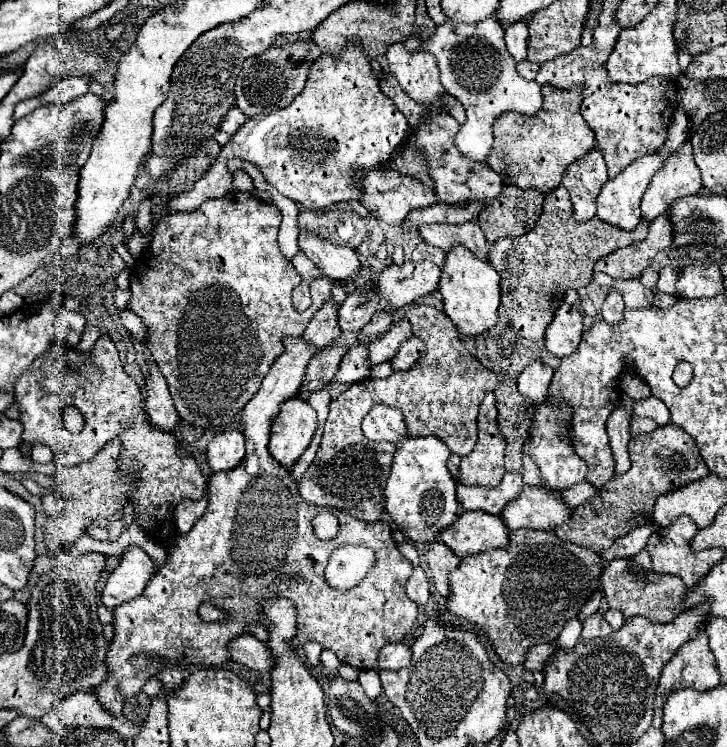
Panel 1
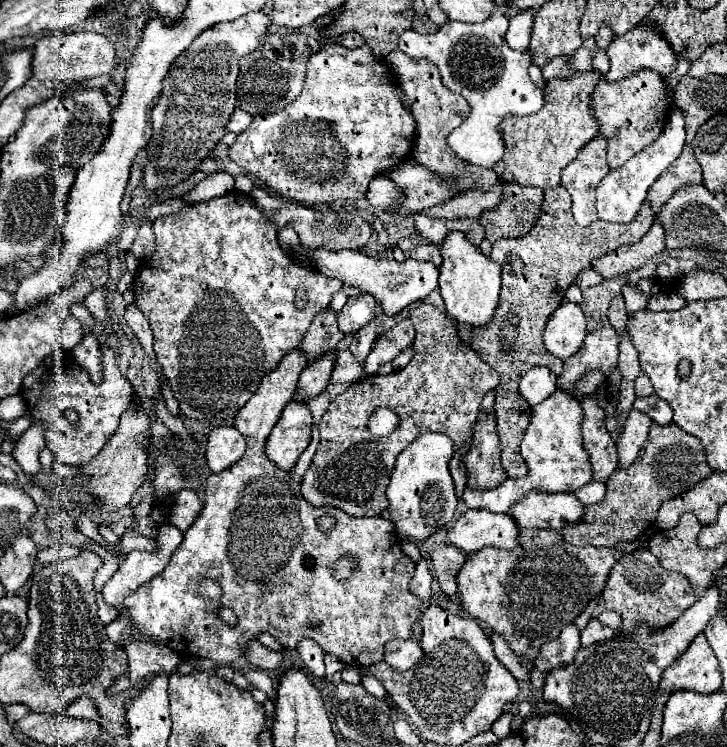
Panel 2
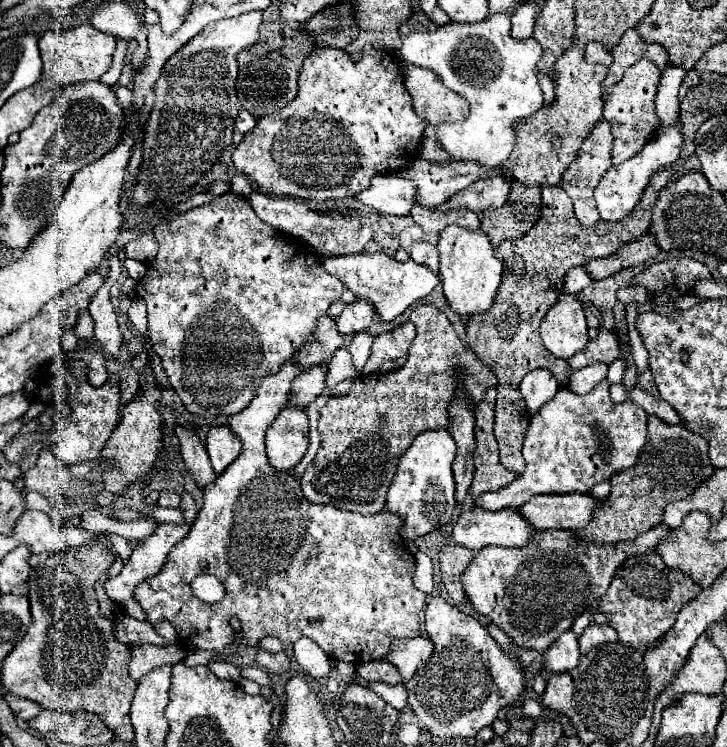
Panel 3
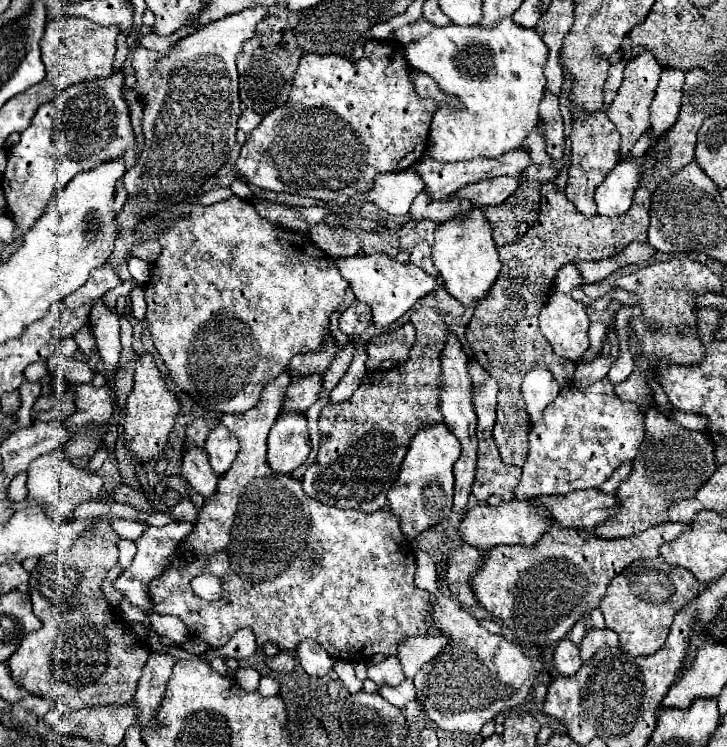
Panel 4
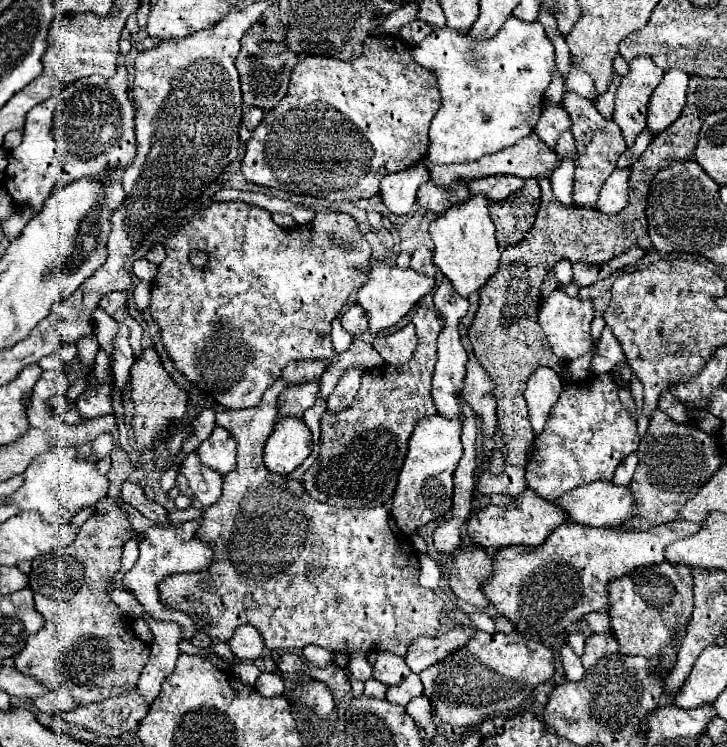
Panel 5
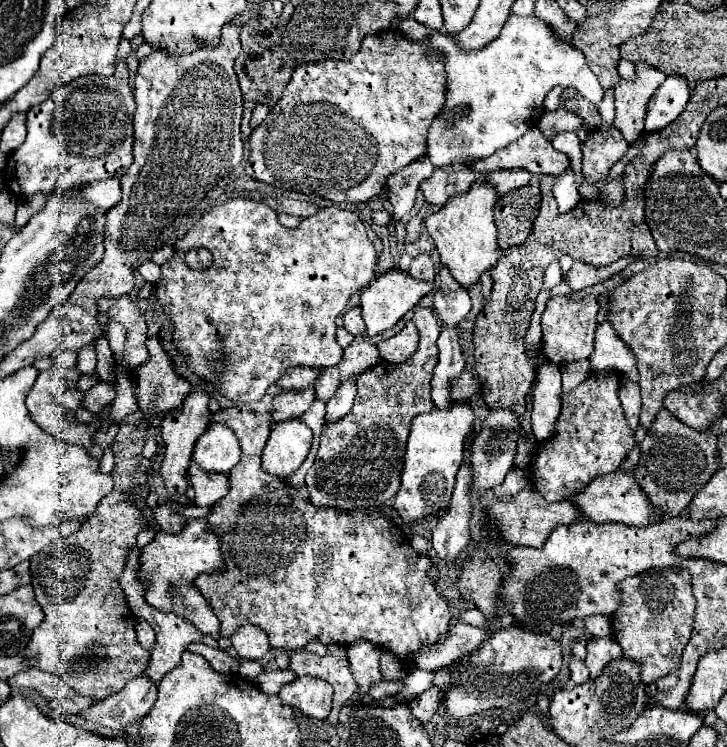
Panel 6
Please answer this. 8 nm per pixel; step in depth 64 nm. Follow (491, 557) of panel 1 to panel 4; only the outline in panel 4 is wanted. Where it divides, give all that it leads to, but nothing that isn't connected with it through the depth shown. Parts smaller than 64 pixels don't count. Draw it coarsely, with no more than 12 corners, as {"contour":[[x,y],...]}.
{"contour":[[688,524],[600,540],[548,528],[484,552],[482,608],[544,648]]}

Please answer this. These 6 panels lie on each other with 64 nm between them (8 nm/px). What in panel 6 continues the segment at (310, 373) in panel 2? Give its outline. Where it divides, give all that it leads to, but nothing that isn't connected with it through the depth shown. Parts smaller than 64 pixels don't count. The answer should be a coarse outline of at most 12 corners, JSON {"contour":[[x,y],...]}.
{"contour":[[280,392],[272,420],[300,418],[312,406],[316,392]]}

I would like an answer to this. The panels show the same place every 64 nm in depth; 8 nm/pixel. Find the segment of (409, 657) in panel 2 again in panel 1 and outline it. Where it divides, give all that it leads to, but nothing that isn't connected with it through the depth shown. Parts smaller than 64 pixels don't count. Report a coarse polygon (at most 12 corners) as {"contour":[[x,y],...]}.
{"contour":[[396,642],[380,650],[376,672],[410,664],[410,648]]}

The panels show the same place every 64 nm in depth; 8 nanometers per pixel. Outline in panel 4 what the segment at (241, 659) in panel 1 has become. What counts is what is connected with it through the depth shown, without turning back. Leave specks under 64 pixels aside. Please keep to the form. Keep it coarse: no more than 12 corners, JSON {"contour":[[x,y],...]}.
{"contour":[[280,652],[264,662],[274,672],[290,672],[296,658]]}

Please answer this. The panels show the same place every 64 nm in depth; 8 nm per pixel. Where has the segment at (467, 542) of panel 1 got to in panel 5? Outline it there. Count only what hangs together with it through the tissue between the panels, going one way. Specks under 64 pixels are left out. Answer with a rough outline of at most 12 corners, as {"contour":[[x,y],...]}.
{"contour":[[524,490],[468,518],[482,548],[536,546],[566,514]]}

